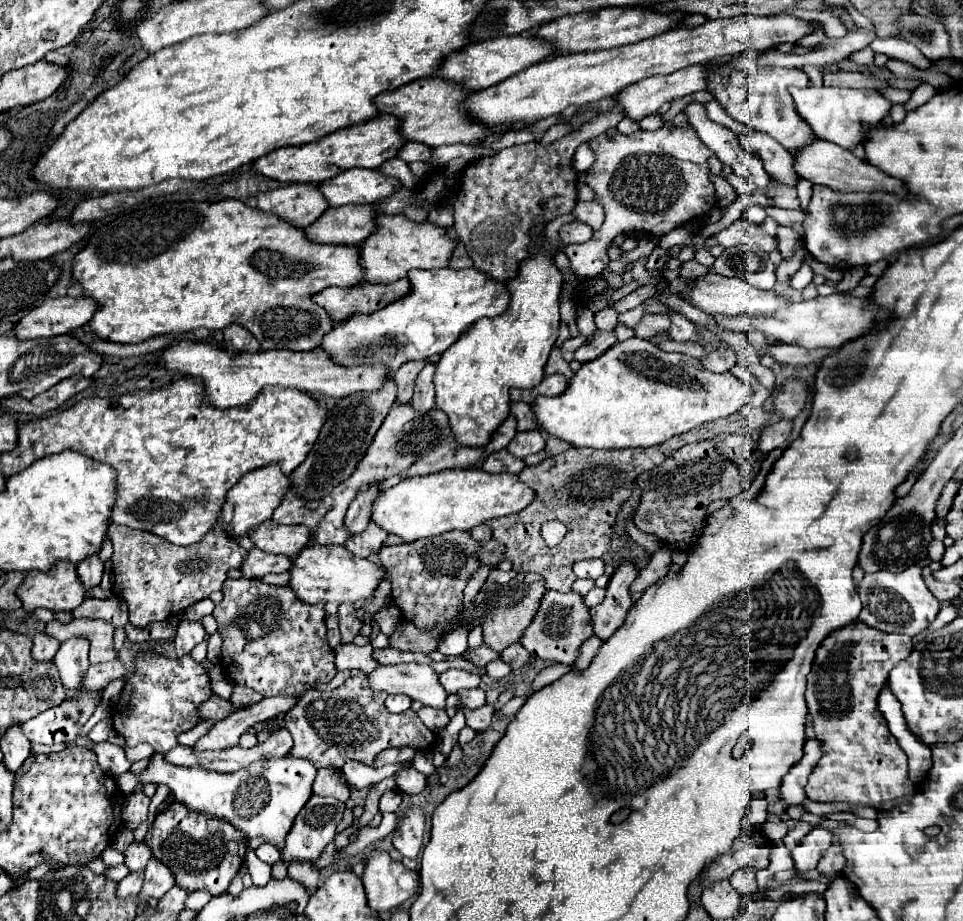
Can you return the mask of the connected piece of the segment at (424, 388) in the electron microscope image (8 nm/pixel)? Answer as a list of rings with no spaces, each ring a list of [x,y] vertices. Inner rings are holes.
[[[427,364],[425,370],[419,372],[415,382],[415,394],[411,398],[411,406],[419,412],[429,412],[435,406],[435,390],[433,390],[433,374],[435,364]]]

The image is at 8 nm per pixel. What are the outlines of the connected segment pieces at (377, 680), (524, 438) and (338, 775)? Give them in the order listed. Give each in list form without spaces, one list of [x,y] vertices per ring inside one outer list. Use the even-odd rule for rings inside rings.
[[[387,664],[367,674],[369,688],[387,694],[407,694],[425,706],[445,708],[447,692],[439,684],[439,676],[425,664]]]
[[[537,430],[517,432],[517,436],[507,446],[507,450],[517,458],[525,458],[527,454],[537,454],[543,448],[545,448],[545,440],[543,440],[543,434]]]
[[[319,770],[313,784],[313,792],[317,796],[333,796],[341,802],[347,802],[349,798],[349,786],[341,770]]]

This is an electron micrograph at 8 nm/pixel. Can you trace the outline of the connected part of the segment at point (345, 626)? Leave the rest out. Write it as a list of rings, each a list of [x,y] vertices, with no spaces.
[[[341,604],[339,606],[339,628],[341,628],[341,642],[353,642],[353,638],[359,634],[359,628],[363,626],[363,620],[357,616],[357,610],[353,604]]]

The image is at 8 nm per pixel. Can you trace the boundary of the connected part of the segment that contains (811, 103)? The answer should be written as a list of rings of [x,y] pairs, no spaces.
[[[789,88],[797,112],[807,120],[807,124],[813,128],[815,136],[829,136],[829,142],[839,144],[847,150],[853,150],[857,144],[863,144],[867,140],[865,130],[875,128],[883,122],[883,118],[891,110],[891,102],[885,100],[877,90],[851,90],[851,88]]]

